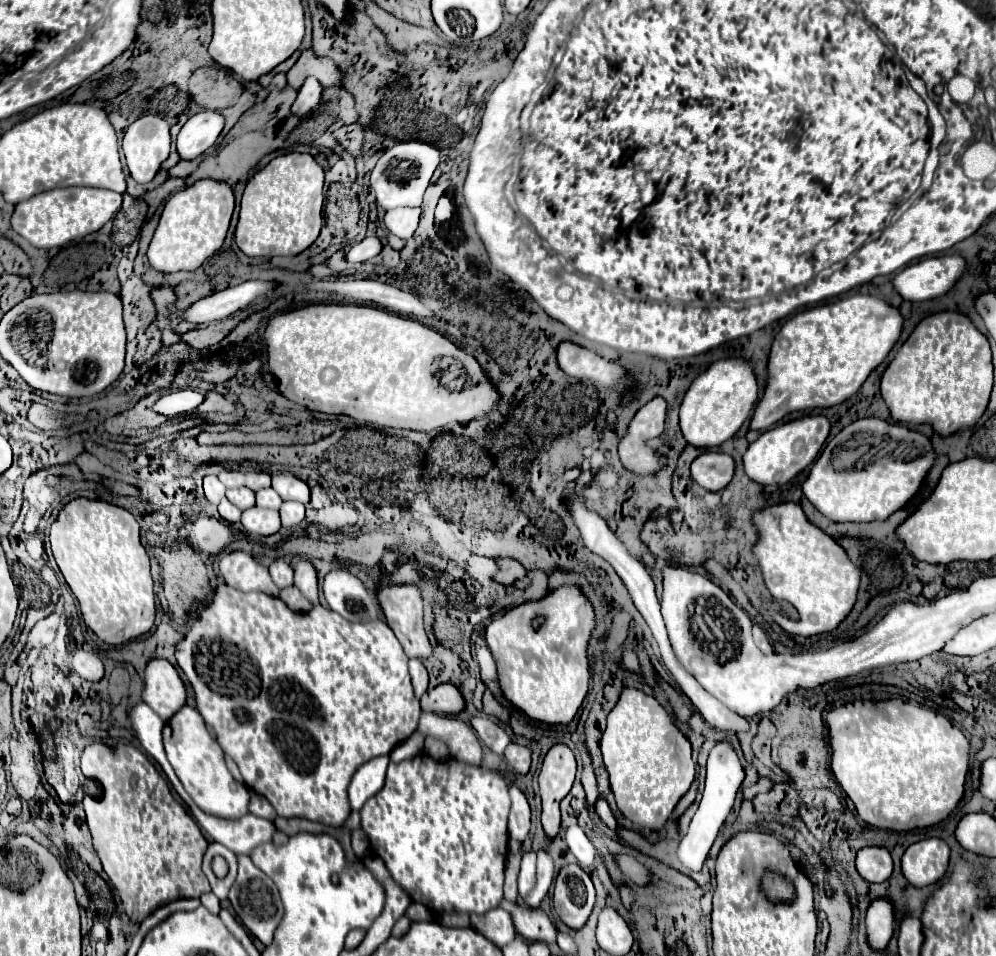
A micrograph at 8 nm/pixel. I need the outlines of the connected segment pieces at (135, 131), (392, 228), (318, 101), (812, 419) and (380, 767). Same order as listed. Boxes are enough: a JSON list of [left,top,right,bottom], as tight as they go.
[[123,116,169,184],[383,208,421,240],[293,78,323,116],[743,416,829,486],[349,756,389,810]]

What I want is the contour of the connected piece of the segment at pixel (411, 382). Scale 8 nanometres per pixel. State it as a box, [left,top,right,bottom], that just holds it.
[265,304,501,432]

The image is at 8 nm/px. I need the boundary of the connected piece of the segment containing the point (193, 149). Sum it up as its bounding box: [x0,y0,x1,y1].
[177,110,223,160]

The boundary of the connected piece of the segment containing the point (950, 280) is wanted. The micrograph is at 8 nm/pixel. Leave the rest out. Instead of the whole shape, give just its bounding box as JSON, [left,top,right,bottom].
[893,254,965,300]

